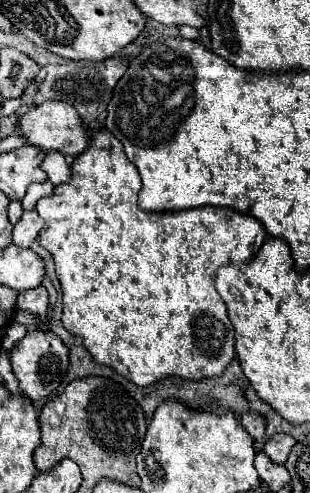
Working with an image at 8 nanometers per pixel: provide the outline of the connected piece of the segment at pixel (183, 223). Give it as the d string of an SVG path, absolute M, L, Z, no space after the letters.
M91 128L91 140L87 142L87 148L75 156L75 162L71 166L73 176L67 184L55 186L53 194L47 198L41 198L37 202L37 212L45 220L45 226L39 234L41 244L53 254L55 260L55 272L63 288L63 326L79 336L83 340L83 346L91 352L93 360L99 364L111 366L115 372L123 374L127 380L135 382L137 386L149 386L165 376L181 376L187 380L201 380L209 376L219 376L225 366L235 358L235 340L233 340L233 324L227 318L227 306L219 292L215 290L215 270L227 262L247 262L263 244L267 232L263 224L251 216L243 214L235 208L215 208L215 206L201 206L201 208L189 208L189 210L175 210L175 212L145 212L137 204L137 194L141 190L141 178L135 170L135 164L127 160L123 154L123 146L119 146L119 140L105 128Z

